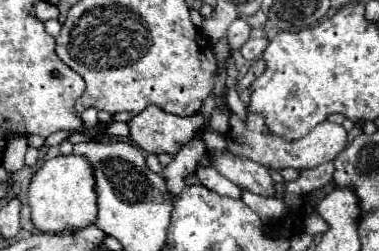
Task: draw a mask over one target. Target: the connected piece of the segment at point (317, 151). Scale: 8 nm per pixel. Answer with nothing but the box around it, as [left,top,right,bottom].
[227,114,347,170]

